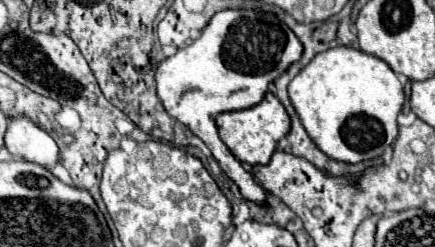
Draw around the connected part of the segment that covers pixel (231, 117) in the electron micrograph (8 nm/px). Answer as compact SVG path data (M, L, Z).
M267 93L263 97L263 101L257 103L255 107L241 109L241 111L219 113L215 121L217 121L217 129L219 129L221 141L229 147L229 151L239 161L249 163L249 165L257 165L257 163L267 165L271 155L277 149L279 139L289 133L289 115L287 115L285 107L281 105L281 101L273 93Z

